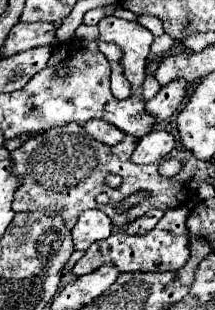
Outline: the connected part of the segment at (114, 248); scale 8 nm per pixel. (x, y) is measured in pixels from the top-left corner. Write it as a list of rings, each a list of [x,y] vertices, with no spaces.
[[[186,206],[168,210],[162,220],[158,222],[158,226],[144,234],[144,236],[124,236],[120,234],[112,234],[106,240],[92,244],[86,252],[86,256],[74,266],[72,274],[78,278],[82,274],[88,274],[92,270],[96,270],[102,264],[116,264],[120,272],[162,272],[162,270],[180,270],[188,258],[190,258],[190,248],[188,248],[188,228],[186,228],[186,218],[188,218],[190,210]]]

